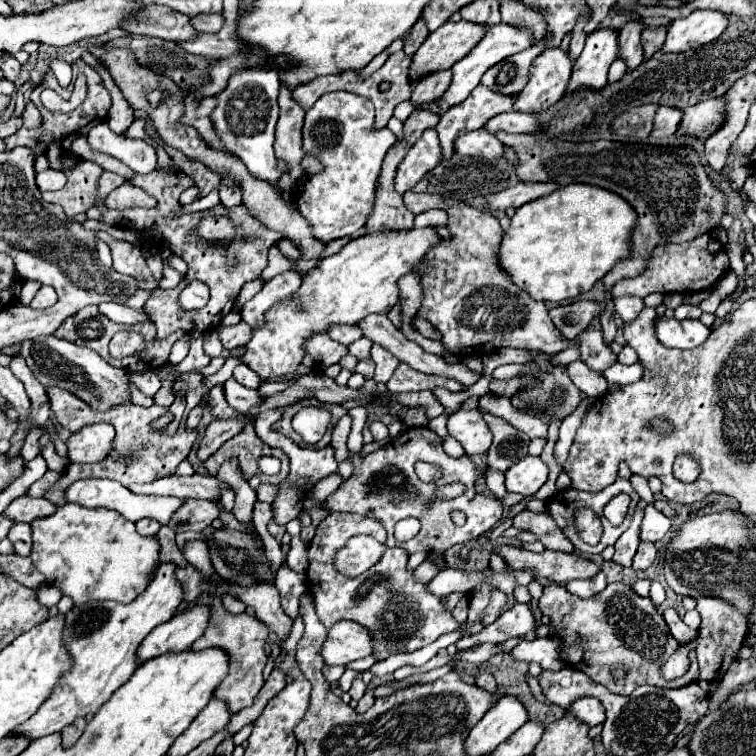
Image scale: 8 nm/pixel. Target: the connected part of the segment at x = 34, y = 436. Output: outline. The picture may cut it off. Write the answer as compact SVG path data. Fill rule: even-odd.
M38 428L28 434L28 440L24 440L24 448L22 448L24 460L32 460L40 454L40 436L42 436L42 430L38 430Z

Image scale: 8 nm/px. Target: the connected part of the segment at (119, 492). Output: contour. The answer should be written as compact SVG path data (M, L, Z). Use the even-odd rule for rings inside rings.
M78 480L74 482L68 492L66 492L66 502L76 502L80 506L86 506L86 508L96 508L96 506L102 506L102 508L108 508L108 510L116 510L120 512L126 520L132 520L132 522L138 522L142 518L152 518L156 522L160 522L162 526L170 522L170 518L174 516L174 512L184 504L184 500L180 498L164 498L164 496L140 496L140 494L132 494L128 488L120 486L118 482L114 480Z

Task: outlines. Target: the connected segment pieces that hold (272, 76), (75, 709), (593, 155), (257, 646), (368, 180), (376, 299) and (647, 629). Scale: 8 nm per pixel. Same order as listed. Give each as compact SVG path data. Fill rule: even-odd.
M244 70L236 72L232 80L228 82L228 88L220 92L218 106L212 112L212 124L216 128L216 134L220 140L224 140L224 146L228 146L230 152L236 152L236 156L246 164L248 172L252 172L254 178L268 182L272 188L282 194L282 188L278 186L282 172L278 170L278 160L274 156L274 126L278 120L278 90L280 80L274 70Z
M162 564L158 574L148 584L148 588L130 604L116 608L112 600L92 600L80 606L74 606L64 616L62 642L72 658L72 668L60 678L58 686L52 690L52 696L38 708L34 716L16 726L8 736L22 736L36 740L54 732L60 732L64 726L72 724L78 716L96 714L100 706L134 674L136 650L140 642L160 624L168 622L176 608L182 604L182 588L174 578L174 564Z
M496 132L496 136L514 152L518 154L518 170L516 176L520 182L558 182L562 186L566 184L592 184L604 190L610 190L618 196L622 196L636 212L638 220L632 228L632 242L630 242L630 256L626 260L616 262L612 272L604 276L604 288L606 288L606 298L608 306L606 312L602 314L602 334L604 334L604 344L612 344L616 336L616 324L612 320L614 304L612 304L612 294L608 288L616 284L616 280L622 278L632 278L644 272L646 256L652 252L652 248L666 244L666 242L688 242L700 236L700 232L710 232L716 224L720 224L720 218L724 214L724 194L712 184L712 180L706 176L704 166L698 160L698 154L692 148L670 148L670 146L646 146L646 144L624 144L624 142L608 142L608 140L598 140L598 142L588 142L588 144L564 144L562 140L546 140L546 138L534 138L530 134L520 134L520 136L510 136L506 132Z
M204 591L200 595L200 598L203 598L204 595L208 597L212 597L212 616L210 616L210 624L208 624L208 628L204 630L204 634L200 636L200 640L196 640L194 644L192 644L192 650L204 650L204 648L222 648L226 654L228 654L228 674L226 674L226 678L218 684L218 688L214 690L214 698L218 698L218 700L222 700L222 702L226 702L226 706L228 706L228 710L232 712L232 714L236 714L236 712L240 712L242 708L246 708L246 706L250 706L252 702L254 702L254 698L256 698L256 694L260 692L260 688L264 686L264 678L262 678L262 670L264 670L264 662L266 662L266 652L264 652L264 644L266 644L266 638L268 638L268 628L264 626L264 624L260 624L260 620L256 620L256 618L252 618L252 616L248 616L246 612L244 614L230 614L224 606L222 606L222 602L220 602L220 598L217 596L210 596L208 592Z
M348 92L324 94L324 98L306 112L302 130L304 150L306 154L318 156L324 170L310 176L308 184L298 194L296 204L300 214L316 228L314 238L324 244L352 236L366 224L372 212L382 160L396 142L396 136L390 130L372 130L372 124L374 108L370 100Z
M412 228L408 232L382 232L382 234L366 234L350 240L338 254L320 260L316 268L312 268L304 278L302 286L294 292L294 302L282 302L272 306L266 312L264 326L252 330L252 340L244 346L244 356L240 360L254 370L262 380L280 378L286 374L294 374L304 358L304 342L314 334L328 332L334 324L350 324L356 326L368 314L388 314L390 308L398 302L396 280L402 274L408 274L416 264L420 264L432 244L438 244L440 236L434 228Z
M622 582L608 584L600 594L594 598L582 600L570 594L560 584L544 586L544 594L538 600L538 608L542 614L550 616L552 634L560 636L564 642L564 656L568 656L568 664L584 674L588 674L594 682L606 686L614 694L628 696L638 686L662 686L662 688L684 688L692 682L698 682L698 666L696 666L696 652L692 652L694 668L690 668L682 678L666 680L660 674L662 664L670 658L672 652L680 648L680 644L670 636L670 630L652 604L650 598L640 598L630 586ZM612 664L626 664L628 674L622 680L616 680L610 674Z

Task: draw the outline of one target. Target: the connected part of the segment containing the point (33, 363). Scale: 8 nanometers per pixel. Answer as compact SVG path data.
M38 336L36 340L22 342L20 356L24 356L28 368L32 370L32 374L40 384L44 386L56 384L60 388L66 388L68 392L80 396L84 402L92 404L92 408L108 408L110 404L128 404L128 400L124 400L124 384L130 384L128 372L110 366L92 348L76 346L56 336Z

